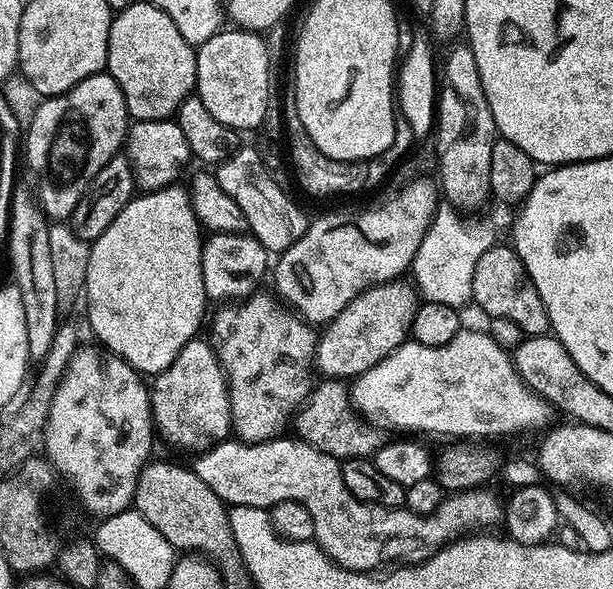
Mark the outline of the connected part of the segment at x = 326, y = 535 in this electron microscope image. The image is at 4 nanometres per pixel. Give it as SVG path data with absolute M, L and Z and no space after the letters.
M279 436L267 442L227 440L201 451L192 469L227 507L269 508L277 502L299 502L312 512L319 546L345 570L377 571L391 564L417 564L430 558L447 542L481 528L490 528L504 514L503 503L485 489L451 493L439 508L426 516L407 508L361 502L344 488L339 459L320 452L297 437Z

